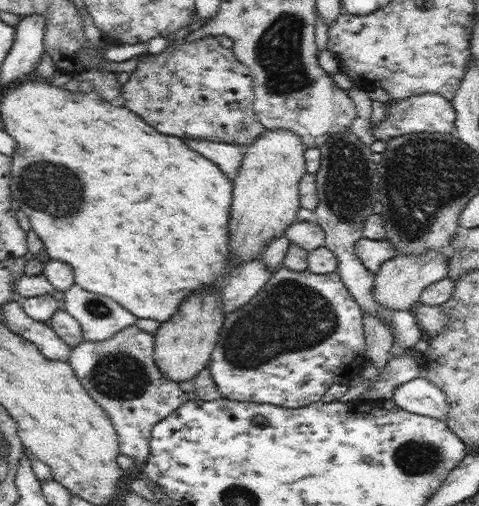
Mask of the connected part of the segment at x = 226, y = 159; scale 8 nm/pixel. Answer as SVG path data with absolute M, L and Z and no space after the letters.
M184 140L193 150L205 155L232 180L236 179L244 148L237 144L208 140Z

